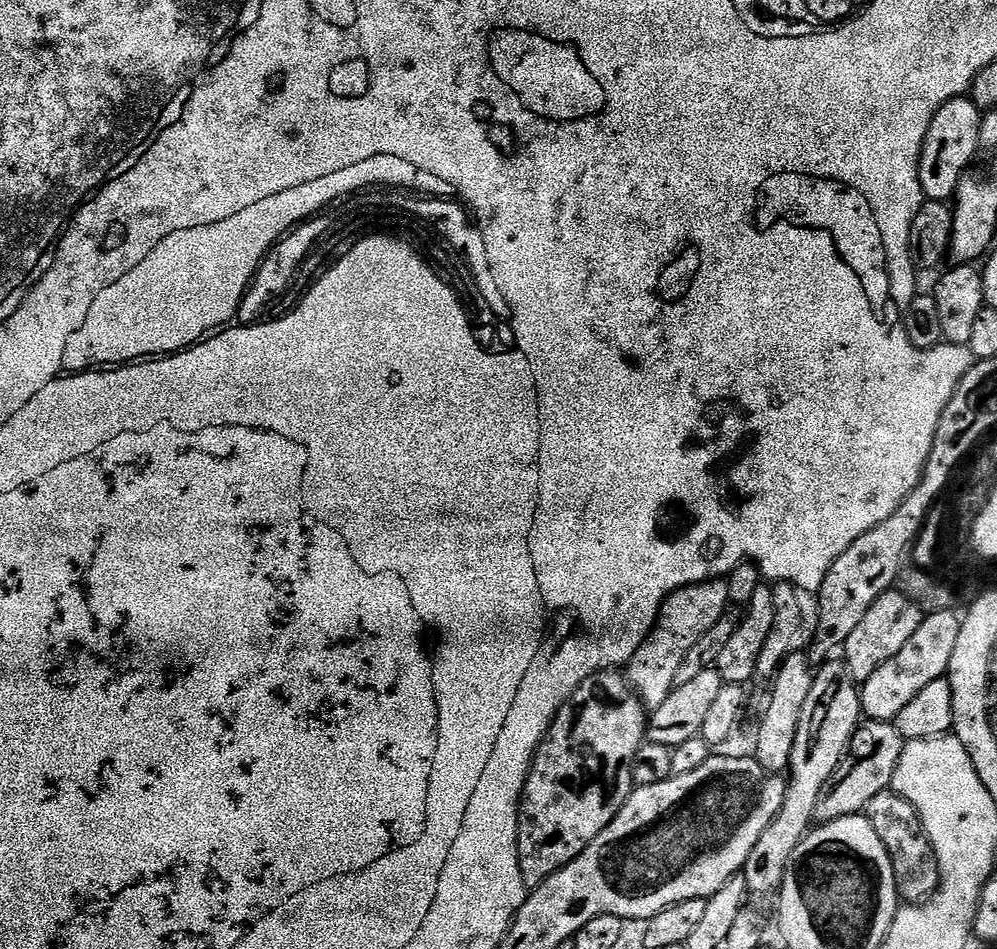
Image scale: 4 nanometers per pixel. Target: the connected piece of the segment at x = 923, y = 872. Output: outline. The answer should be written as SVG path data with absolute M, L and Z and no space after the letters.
M889 790L874 794L874 798L866 802L862 814L870 826L874 826L878 838L882 838L886 854L890 854L890 862L894 866L894 882L901 901L915 906L935 894L940 887L940 867L916 807L894 790Z

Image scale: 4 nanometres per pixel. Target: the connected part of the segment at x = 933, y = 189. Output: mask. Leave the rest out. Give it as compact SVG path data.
M963 95L946 102L928 123L928 133L920 148L920 163L918 165L918 173L920 172L918 188L927 199L948 202L955 197L956 188L969 171L968 163L980 150L981 117L980 107L967 95Z

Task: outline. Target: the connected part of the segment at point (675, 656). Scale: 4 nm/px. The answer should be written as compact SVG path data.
M723 579L687 584L664 599L648 637L626 666L626 679L633 692L640 698L645 709L654 710L666 702L677 683L676 675L688 656L688 651L698 648L700 639L705 638L716 623L724 616L730 597L728 584Z

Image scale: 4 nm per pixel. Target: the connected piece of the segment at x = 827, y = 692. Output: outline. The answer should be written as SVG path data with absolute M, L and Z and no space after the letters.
M824 666L812 681L810 694L806 696L806 706L802 708L802 718L794 738L794 750L790 773L792 780L787 781L786 795L782 810L772 823L769 834L754 846L752 859L744 866L743 877L747 887L756 892L768 892L777 887L784 879L784 870L790 859L790 844L784 839L799 826L800 820L813 815L818 798L824 793L828 779L836 772L852 743L852 736L862 723L860 693L854 687L847 671Z

